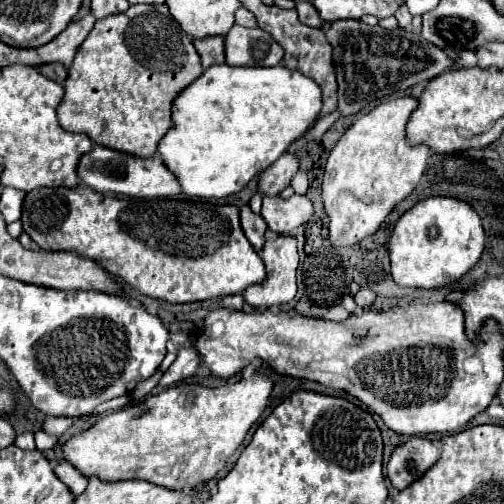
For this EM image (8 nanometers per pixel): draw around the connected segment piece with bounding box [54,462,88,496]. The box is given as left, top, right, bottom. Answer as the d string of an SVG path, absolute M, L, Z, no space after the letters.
M60 462L60 464L56 464L56 466L54 466L54 472L56 472L56 476L70 488L70 492L72 492L74 496L80 496L80 494L86 490L86 486L88 486L88 478L82 476L70 462Z

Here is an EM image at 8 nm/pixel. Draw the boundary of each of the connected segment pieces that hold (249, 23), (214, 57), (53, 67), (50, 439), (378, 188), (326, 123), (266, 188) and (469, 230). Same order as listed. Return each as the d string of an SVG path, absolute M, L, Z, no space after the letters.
M240 8L236 12L236 24L240 26L246 26L246 28L258 28L258 22L256 22L256 16L252 12L248 12L246 8Z
M210 36L210 40L194 40L194 46L202 58L202 66L214 66L224 64L224 38L222 36Z
M44 64L44 66L38 66L38 70L40 70L40 74L44 74L46 78L50 78L50 80L54 80L54 82L58 82L58 84L64 84L64 80L66 80L66 76L68 76L68 70L62 66L62 64Z
M44 430L36 432L34 436L36 436L36 448L38 450L52 450L56 446L56 442L58 442L58 436L52 436L52 434L44 432Z
M416 98L382 102L372 112L360 116L334 146L322 180L324 208L330 218L330 242L352 246L374 234L392 208L416 188L430 154L426 144L412 146L406 142L406 122L416 106Z
M338 109L334 110L327 116L320 118L316 124L304 134L304 138L320 138L340 117Z
M296 154L280 156L270 168L266 168L266 172L262 172L258 180L258 194L278 196L290 184L296 172L298 172L298 156Z
M432 196L416 202L394 224L388 240L390 274L402 288L442 288L464 276L484 250L480 216L462 200Z

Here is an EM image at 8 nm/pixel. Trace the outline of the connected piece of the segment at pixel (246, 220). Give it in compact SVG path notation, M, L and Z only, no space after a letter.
M248 206L240 208L240 222L244 228L246 238L250 240L250 244L254 246L256 252L262 250L264 246L264 234L266 234L266 222L262 220L262 216L252 214L252 210Z

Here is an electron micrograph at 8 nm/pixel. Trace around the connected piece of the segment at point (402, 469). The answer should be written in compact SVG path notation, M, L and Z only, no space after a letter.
M412 438L400 444L386 466L386 476L396 490L404 490L410 482L414 482L426 468L430 468L440 456L440 448L424 438Z

